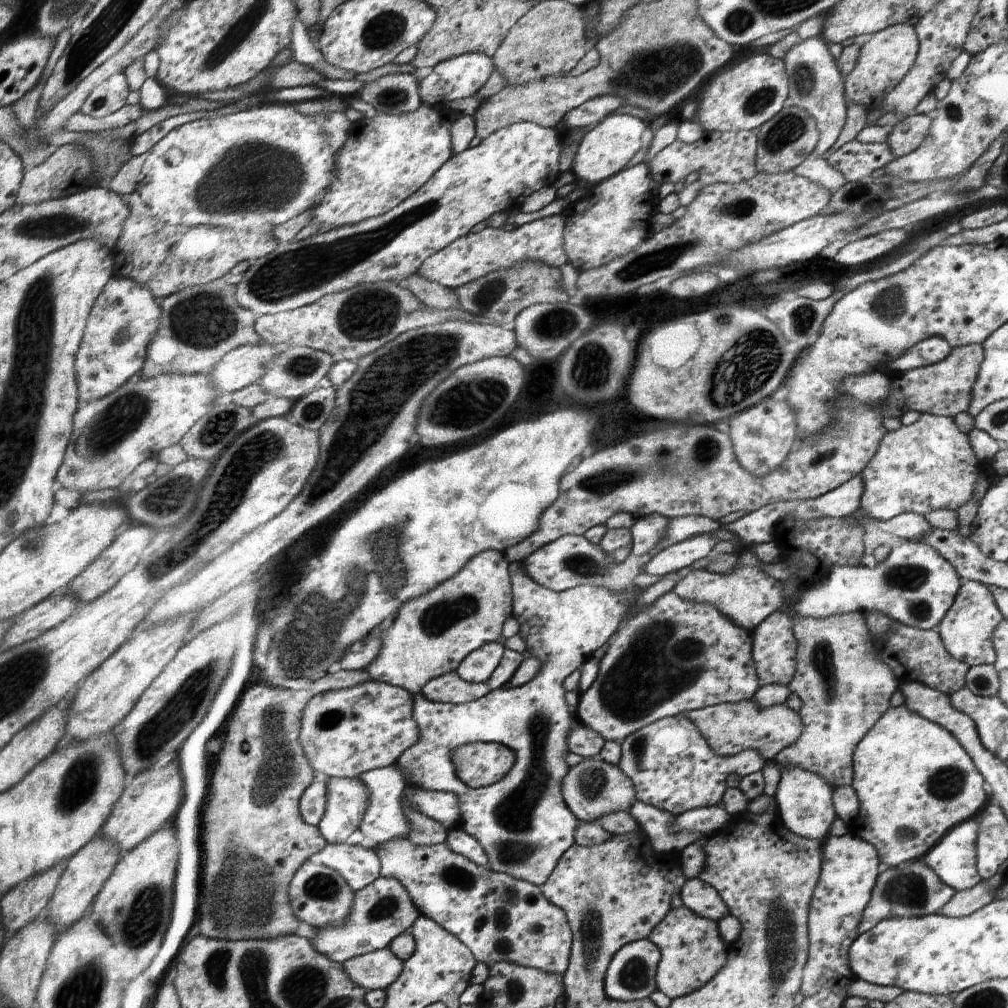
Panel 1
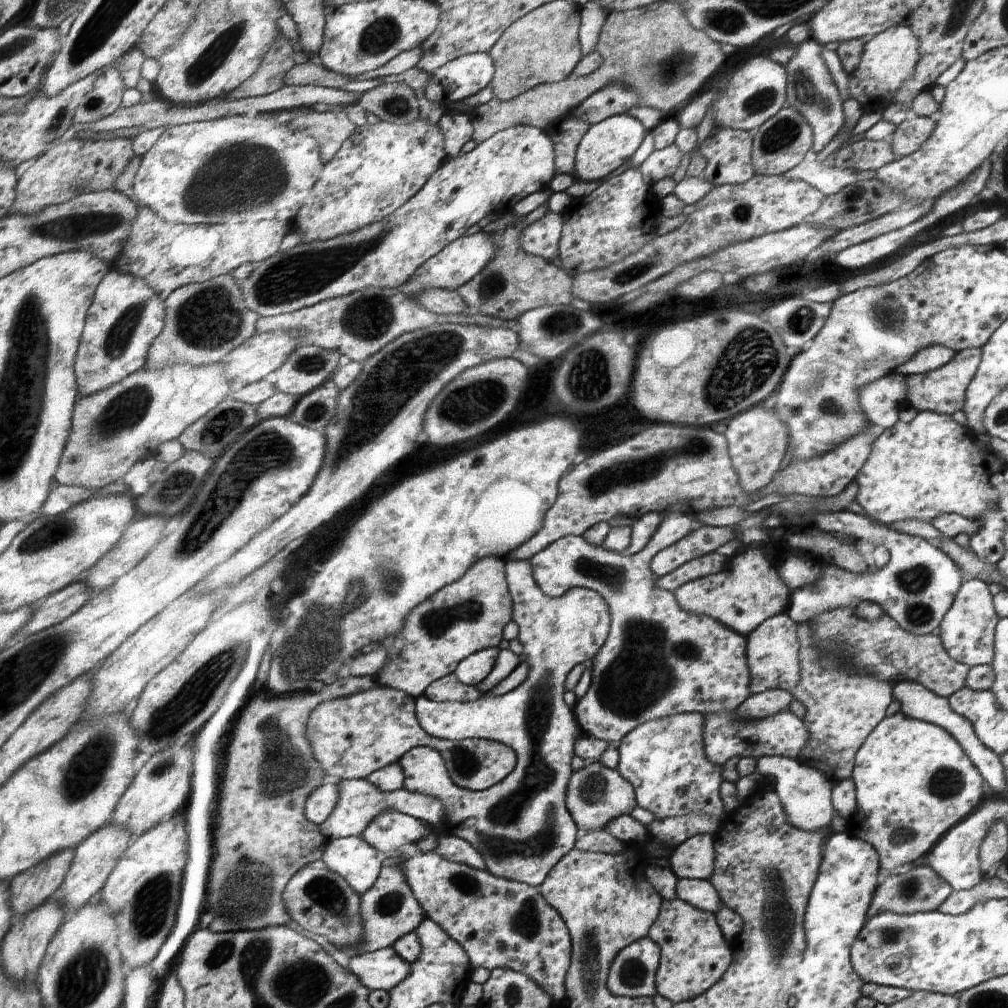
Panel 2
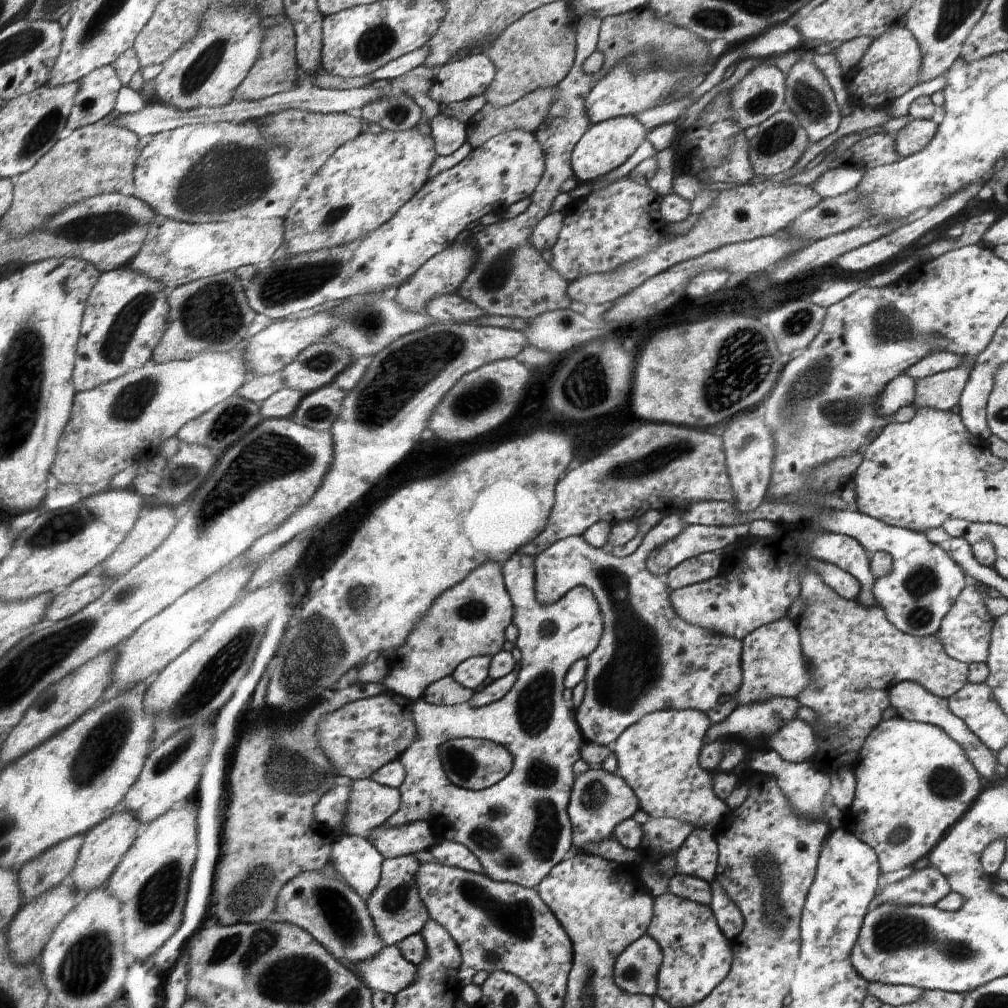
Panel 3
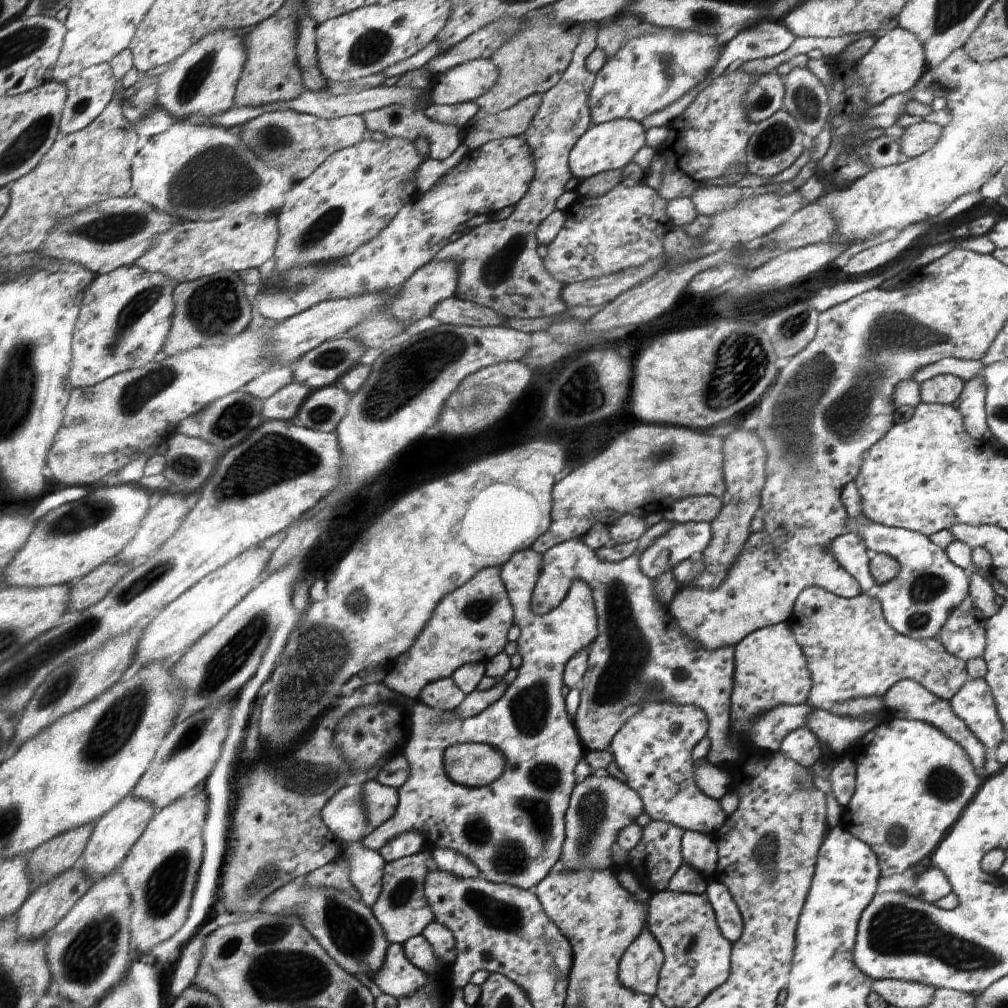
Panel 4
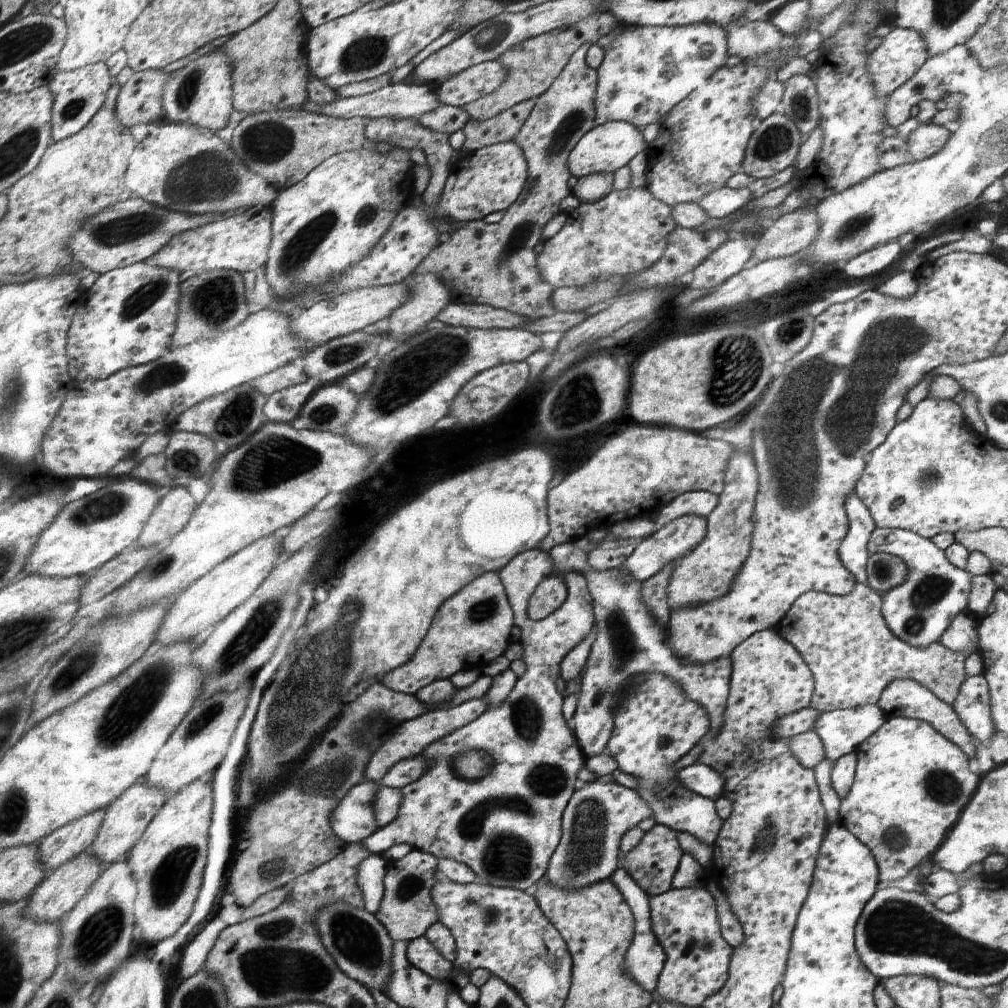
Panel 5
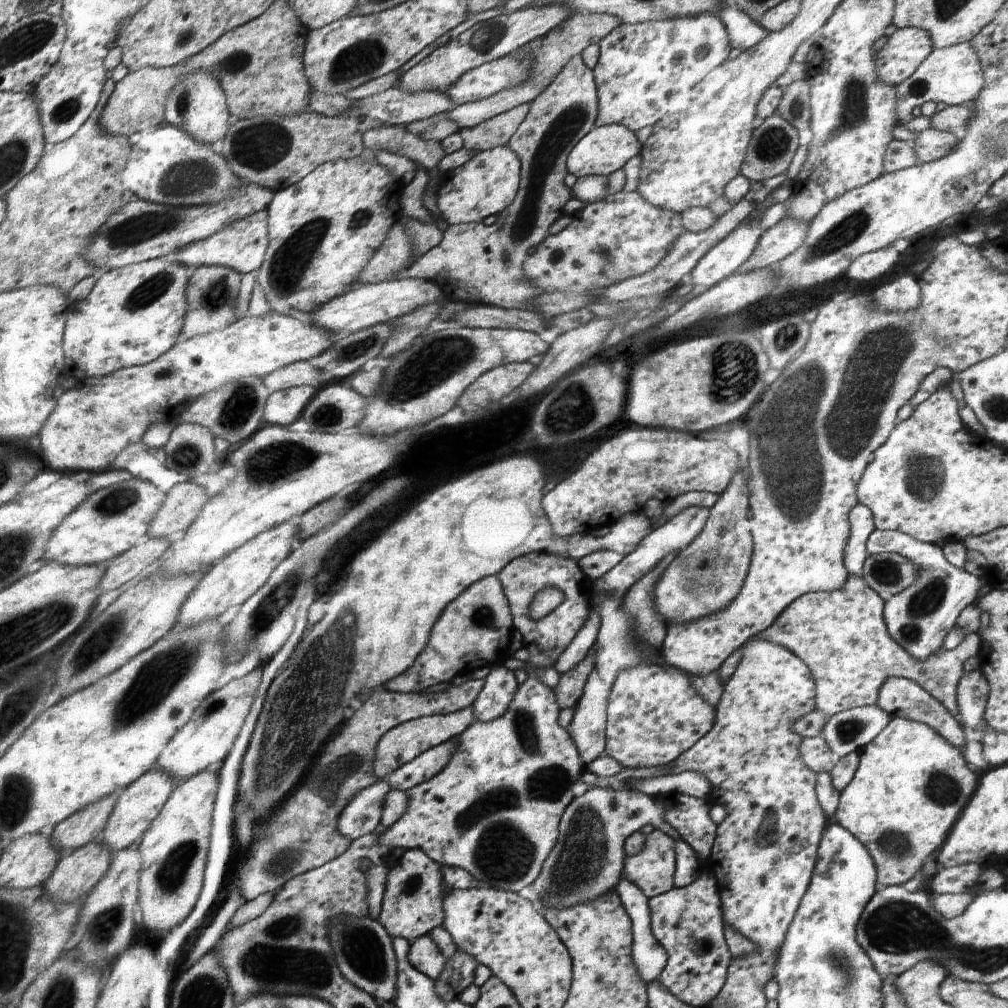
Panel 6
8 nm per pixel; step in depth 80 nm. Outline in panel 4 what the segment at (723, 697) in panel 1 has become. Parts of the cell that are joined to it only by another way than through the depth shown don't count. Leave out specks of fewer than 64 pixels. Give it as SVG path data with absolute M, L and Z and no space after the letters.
M662 520L652 525L645 534L638 539L637 553L621 562L606 562L600 555L584 542L584 539L572 538L554 546L547 553L541 555L541 573L537 579L536 589L533 591L533 610L537 614L548 614L563 602L568 589L577 580L582 580L592 588L593 598L596 600L597 615L599 616L600 633L589 650L589 671L584 674L580 683L581 702L574 718L574 727L581 735L582 742L588 750L602 751L608 748L613 738L622 730L626 722L640 714L646 708L646 702L668 702L678 706L696 706L708 716L708 738L712 743L707 754L708 763L716 767L725 768L739 759L740 749L732 744L730 732L730 704L734 688L734 646L722 646L714 650L704 650L689 638L669 612L668 606L661 602L657 594L657 583L649 578L641 568L641 556L646 548L652 546L662 534L672 530L672 522Z

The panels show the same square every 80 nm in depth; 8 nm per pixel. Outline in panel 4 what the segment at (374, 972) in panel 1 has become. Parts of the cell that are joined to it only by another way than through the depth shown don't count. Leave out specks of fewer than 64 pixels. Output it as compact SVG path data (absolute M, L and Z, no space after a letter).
M390 943L384 966L373 980L383 993L394 998L411 997L426 986L427 974L415 967L407 958L403 945Z

